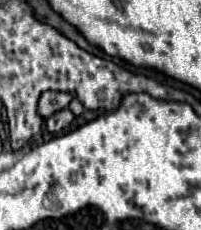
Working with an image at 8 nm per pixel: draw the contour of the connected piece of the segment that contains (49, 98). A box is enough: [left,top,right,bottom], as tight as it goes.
[39,91,71,119]

